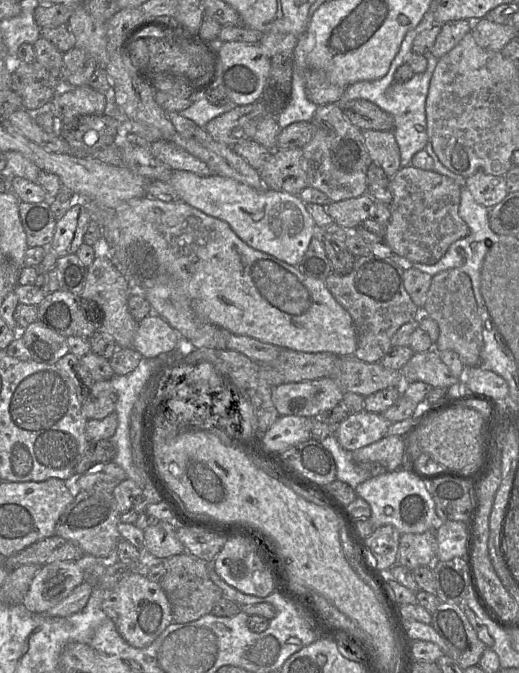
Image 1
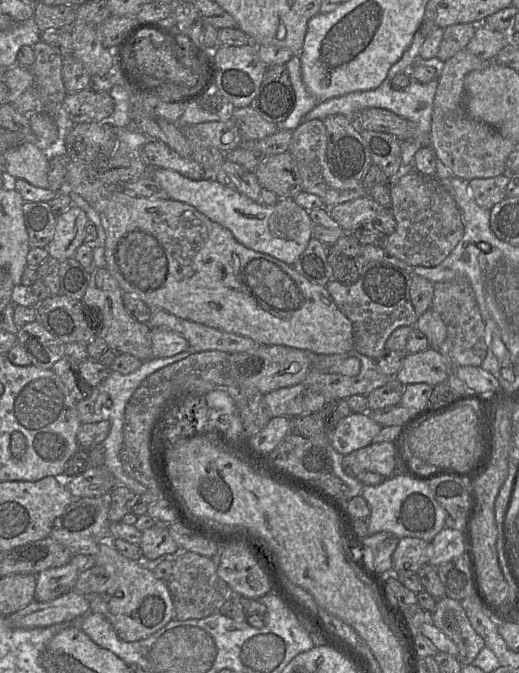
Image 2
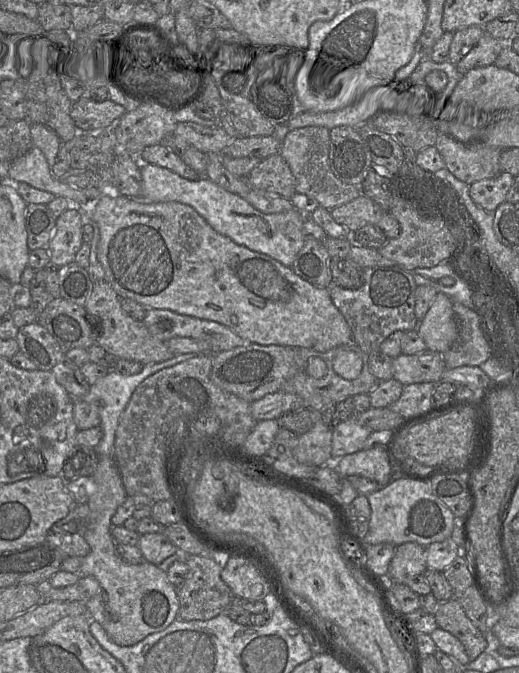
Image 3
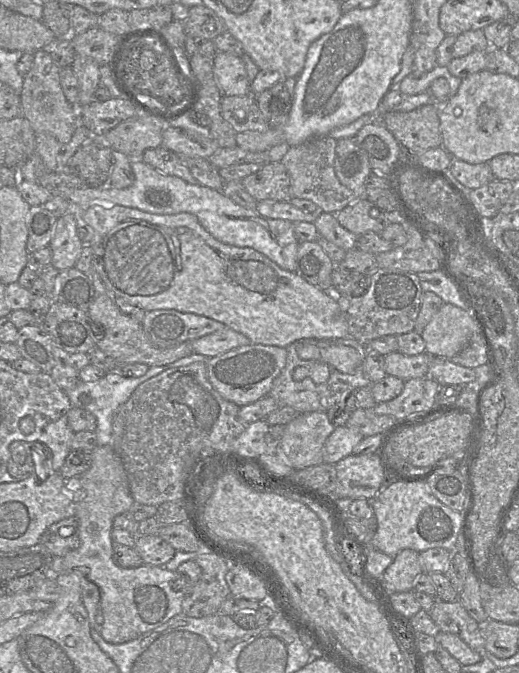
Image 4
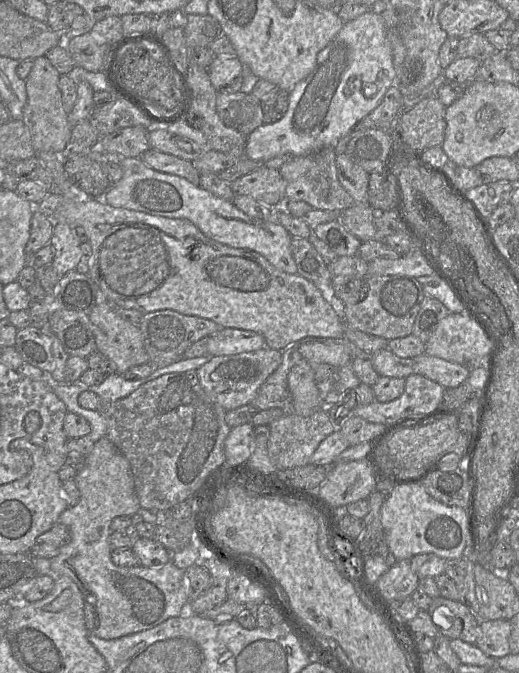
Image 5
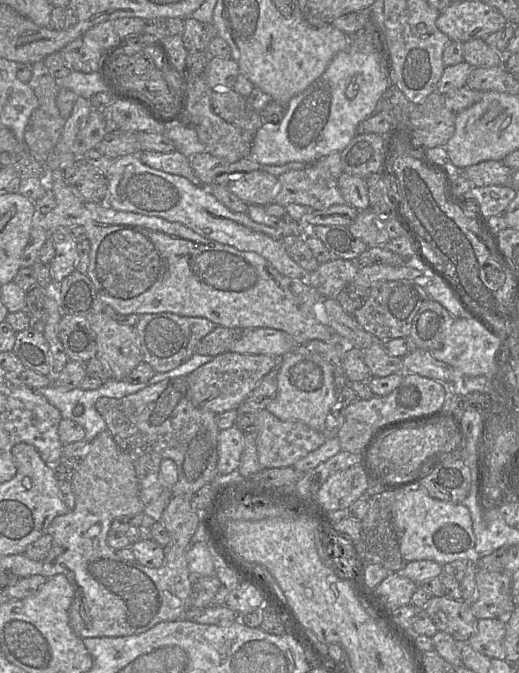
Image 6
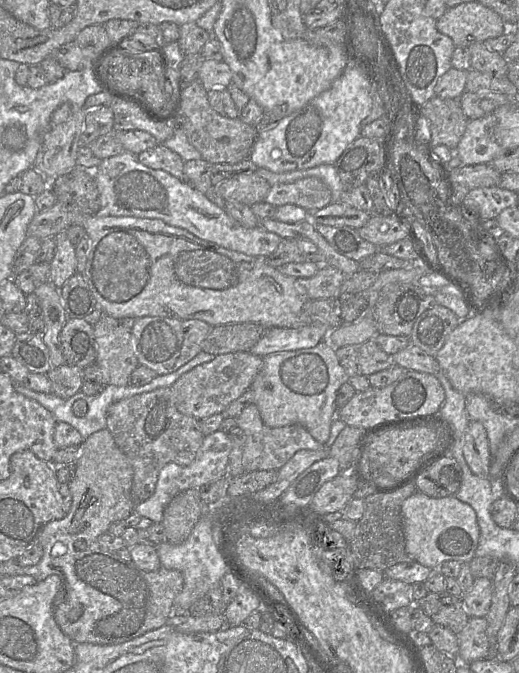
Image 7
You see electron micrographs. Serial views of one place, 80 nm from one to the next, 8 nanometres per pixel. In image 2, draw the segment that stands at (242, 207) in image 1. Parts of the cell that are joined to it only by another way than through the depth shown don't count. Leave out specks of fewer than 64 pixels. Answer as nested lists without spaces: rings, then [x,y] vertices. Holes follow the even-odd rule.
[[[151,168],[151,178],[166,191],[170,199],[193,206],[209,220],[228,229],[235,239],[245,247],[268,254],[286,264],[293,265],[313,237],[312,231],[314,223],[311,220],[309,211],[299,206],[293,198],[280,198],[273,205],[260,205],[215,179],[191,180],[177,171],[163,168]]]

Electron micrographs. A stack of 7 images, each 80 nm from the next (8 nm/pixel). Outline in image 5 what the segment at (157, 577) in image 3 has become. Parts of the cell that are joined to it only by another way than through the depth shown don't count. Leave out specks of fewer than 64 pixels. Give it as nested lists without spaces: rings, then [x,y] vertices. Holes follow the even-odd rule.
[[[102,437],[94,443],[92,451],[86,456],[83,469],[74,480],[80,492],[80,500],[75,506],[63,511],[58,520],[58,523],[69,528],[70,540],[61,547],[57,556],[50,559],[50,568],[53,576],[70,577],[81,591],[88,635],[93,634],[105,640],[116,639],[151,629],[169,618],[185,613],[189,602],[189,581],[185,570],[175,566],[171,560],[161,567],[117,566],[111,560],[109,538],[112,520],[122,515],[133,515],[141,508],[126,457],[107,437]]]

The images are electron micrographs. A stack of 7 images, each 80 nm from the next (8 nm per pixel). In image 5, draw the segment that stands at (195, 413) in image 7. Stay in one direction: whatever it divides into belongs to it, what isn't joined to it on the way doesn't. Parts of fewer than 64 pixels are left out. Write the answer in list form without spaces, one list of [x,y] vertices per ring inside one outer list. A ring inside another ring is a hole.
[[[264,347],[235,355],[214,356],[196,370],[201,387],[208,397],[226,411],[249,404],[265,380],[282,361],[282,351]]]

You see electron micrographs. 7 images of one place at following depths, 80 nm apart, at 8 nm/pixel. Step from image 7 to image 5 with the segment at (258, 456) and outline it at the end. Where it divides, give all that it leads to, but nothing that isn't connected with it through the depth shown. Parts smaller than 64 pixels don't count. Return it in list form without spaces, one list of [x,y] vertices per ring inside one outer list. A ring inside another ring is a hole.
[[[324,410],[316,411],[310,416],[286,413],[286,415],[273,421],[268,426],[270,429],[267,443],[268,455],[278,470],[309,464],[312,454],[321,441],[335,430],[329,416]]]

